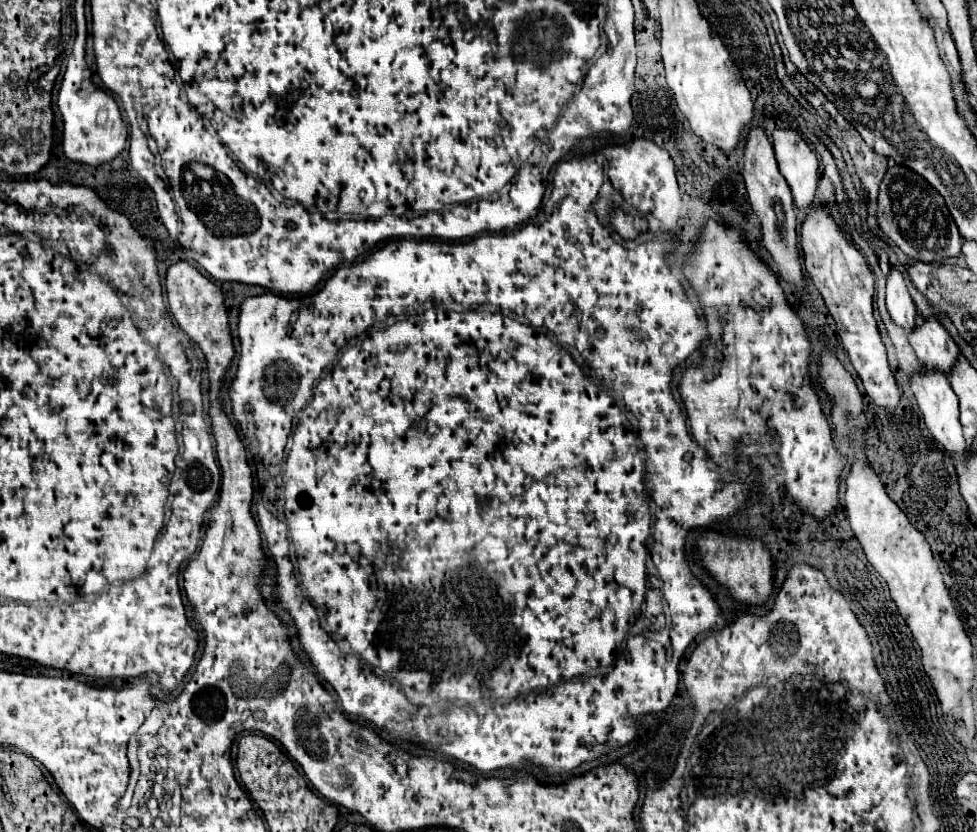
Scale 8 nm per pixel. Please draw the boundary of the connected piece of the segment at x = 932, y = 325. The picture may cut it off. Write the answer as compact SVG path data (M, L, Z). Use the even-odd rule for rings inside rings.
M937 316L923 318L909 334L909 342L917 354L917 358L927 368L939 368L941 372L949 374L959 348L945 326L939 322Z

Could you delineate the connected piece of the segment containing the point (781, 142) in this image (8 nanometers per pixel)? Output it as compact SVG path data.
M775 130L773 148L779 172L787 180L795 204L803 210L809 210L813 206L819 180L819 162L815 152L811 152L807 142L795 130Z

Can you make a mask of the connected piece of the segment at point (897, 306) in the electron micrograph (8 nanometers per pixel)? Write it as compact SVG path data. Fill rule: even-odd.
M891 266L891 272L887 276L887 310L895 324L905 328L907 332L915 326L915 304L907 292L907 284L903 280L903 274Z

